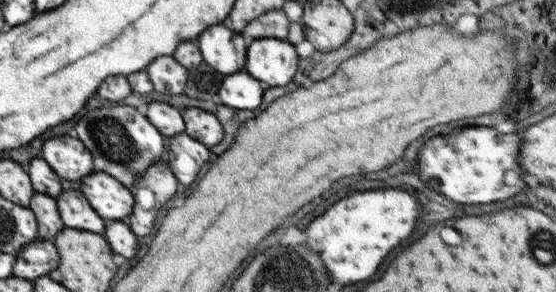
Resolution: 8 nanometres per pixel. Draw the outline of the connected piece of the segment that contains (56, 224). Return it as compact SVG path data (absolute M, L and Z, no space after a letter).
M35 194L29 208L37 216L39 236L43 240L53 240L63 230L63 222L59 218L59 210L57 210L57 204L53 198L49 198L45 194Z

